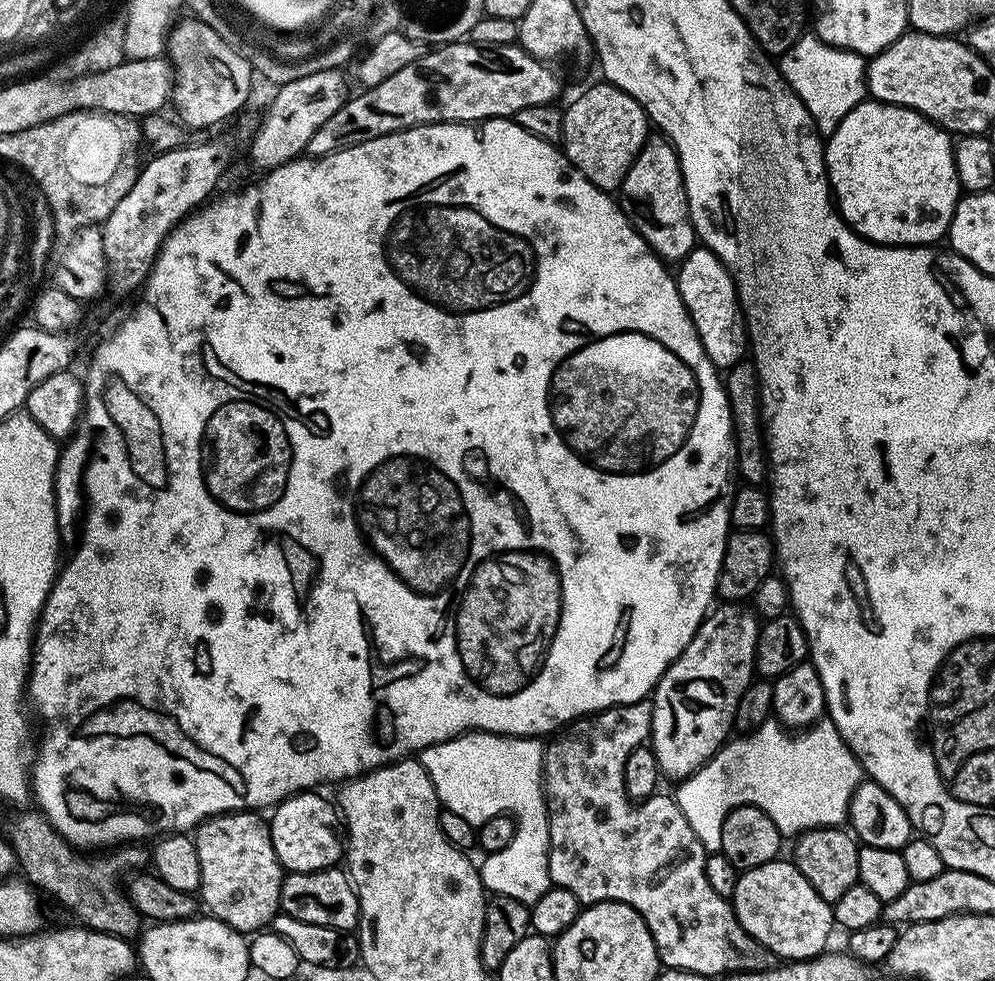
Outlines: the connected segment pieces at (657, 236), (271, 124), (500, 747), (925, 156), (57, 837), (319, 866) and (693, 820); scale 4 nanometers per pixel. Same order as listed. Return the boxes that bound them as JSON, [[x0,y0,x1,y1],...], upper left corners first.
[[618,134,697,262],[248,69,350,170],[418,732,550,905],[824,99,962,246],[3,810,146,938],[270,790,346,873],[675,718,862,853]]

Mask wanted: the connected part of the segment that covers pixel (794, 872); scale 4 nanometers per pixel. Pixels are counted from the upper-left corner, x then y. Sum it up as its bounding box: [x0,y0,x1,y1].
[734,858,834,962]

